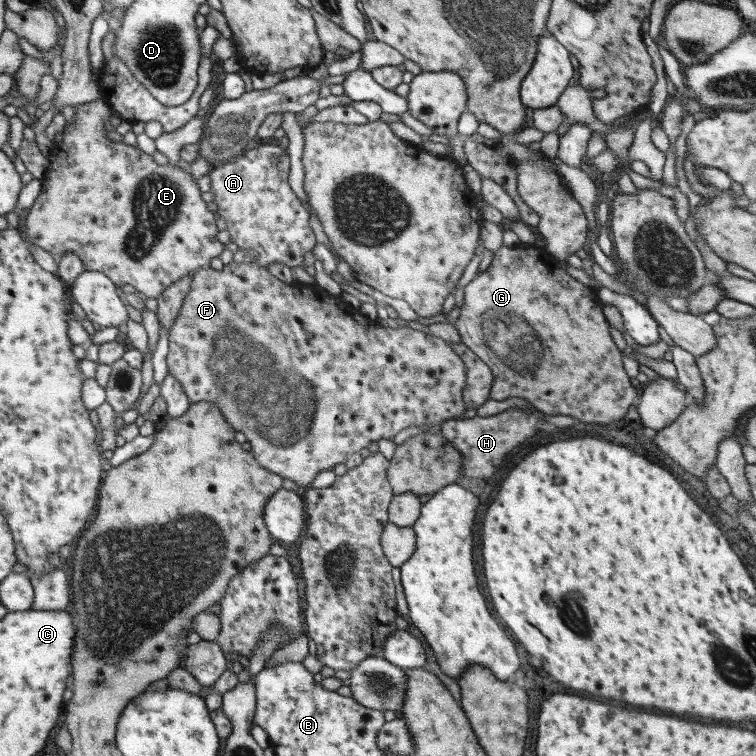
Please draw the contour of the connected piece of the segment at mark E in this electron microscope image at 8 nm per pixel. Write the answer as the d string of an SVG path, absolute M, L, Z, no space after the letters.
M102 97L92 100L92 102L75 106L74 122L68 123L64 127L62 140L55 145L53 153L49 157L50 166L45 177L42 179L45 189L38 195L30 208L30 213L26 216L28 239L32 244L47 250L57 258L65 252L73 252L83 262L85 270L103 272L112 280L116 287L122 287L123 284L131 284L138 294L142 293L146 297L157 299L171 284L178 282L193 271L210 267L210 260L216 258L216 256L219 257L220 253L224 252L225 244L220 242L216 237L216 234L219 232L216 225L218 214L211 204L203 199L203 193L198 189L196 179L190 173L183 171L178 166L172 166L172 164L159 166L154 162L153 156L142 152L139 148L127 146L124 143L113 142L106 135L107 130L104 127L104 124L112 118L112 114L113 110L111 106Z

